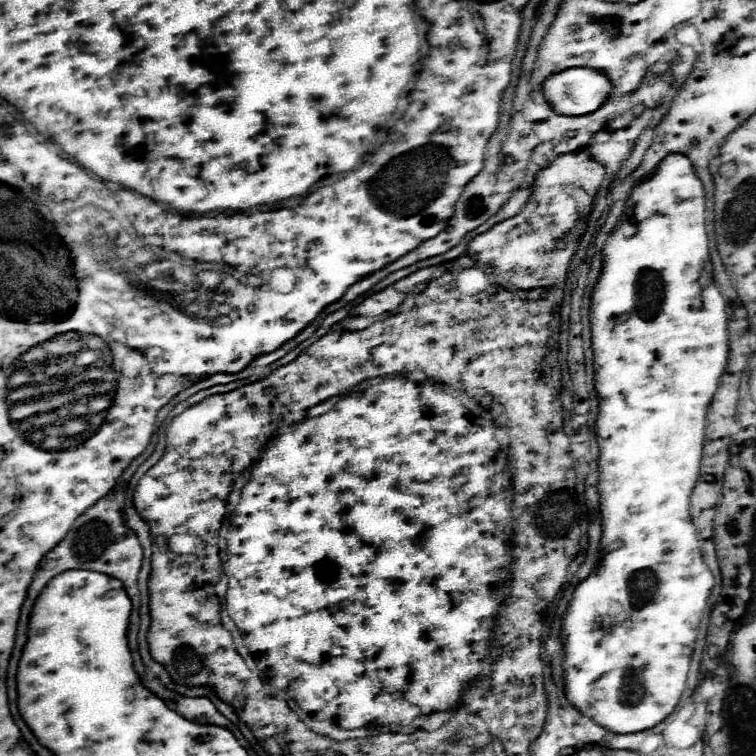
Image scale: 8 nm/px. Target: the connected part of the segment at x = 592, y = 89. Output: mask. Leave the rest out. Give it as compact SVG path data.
M572 67L552 73L542 83L544 99L560 115L586 115L596 111L610 95L610 79L604 73Z

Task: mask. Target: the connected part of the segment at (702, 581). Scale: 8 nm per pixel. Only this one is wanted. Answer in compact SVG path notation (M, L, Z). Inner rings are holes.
M670 153L666 155L656 171L652 175L648 175L644 181L640 181L632 193L630 193L630 199L624 207L624 213L618 221L618 225L614 227L614 231L608 235L606 243L604 243L604 249L602 249L602 273L594 285L594 291L592 291L592 305L590 305L590 323L592 323L592 349L593 354L596 355L594 359L594 370L596 377L594 378L595 392L597 394L598 401L600 401L600 413L598 413L598 419L596 419L596 441L600 445L600 459L598 459L598 467L600 467L600 481L598 481L598 493L600 493L600 513L602 513L602 539L600 539L600 549L602 549L602 561L600 565L574 589L574 595L572 595L572 601L568 603L568 609L562 617L562 631L560 631L560 637L562 637L562 643L564 643L564 691L566 691L566 699L570 705L574 705L582 715L594 719L598 725L606 727L608 731L614 731L614 733L636 733L636 731L644 731L644 729L650 729L654 725L658 725L660 721L664 721L678 705L680 701L680 695L684 691L684 685L686 685L686 679L688 679L688 667L690 667L690 657L692 657L692 651L694 651L694 641L696 641L696 635L698 635L698 623L700 623L700 615L702 615L702 609L711 613L715 603L714 596L711 594L712 591L719 591L721 587L722 591L722 575L720 571L720 583L716 583L714 586L714 575L712 571L708 569L708 565L704 563L702 559L702 553L700 553L700 543L698 543L698 537L696 537L696 531L694 531L694 523L690 519L690 513L688 513L688 503L690 503L690 493L698 481L698 475L700 475L700 459L702 459L702 445L704 445L704 417L706 417L706 411L708 411L708 405L710 405L710 399L718 387L718 379L720 375L724 373L726 369L726 361L728 361L728 315L726 315L726 301L724 297L720 295L720 291L716 289L714 281L712 281L712 263L710 263L710 253L708 253L708 235L706 235L706 203L704 203L704 187L702 187L702 181L698 177L698 173L694 171L694 165L692 161L682 155L682 153Z

